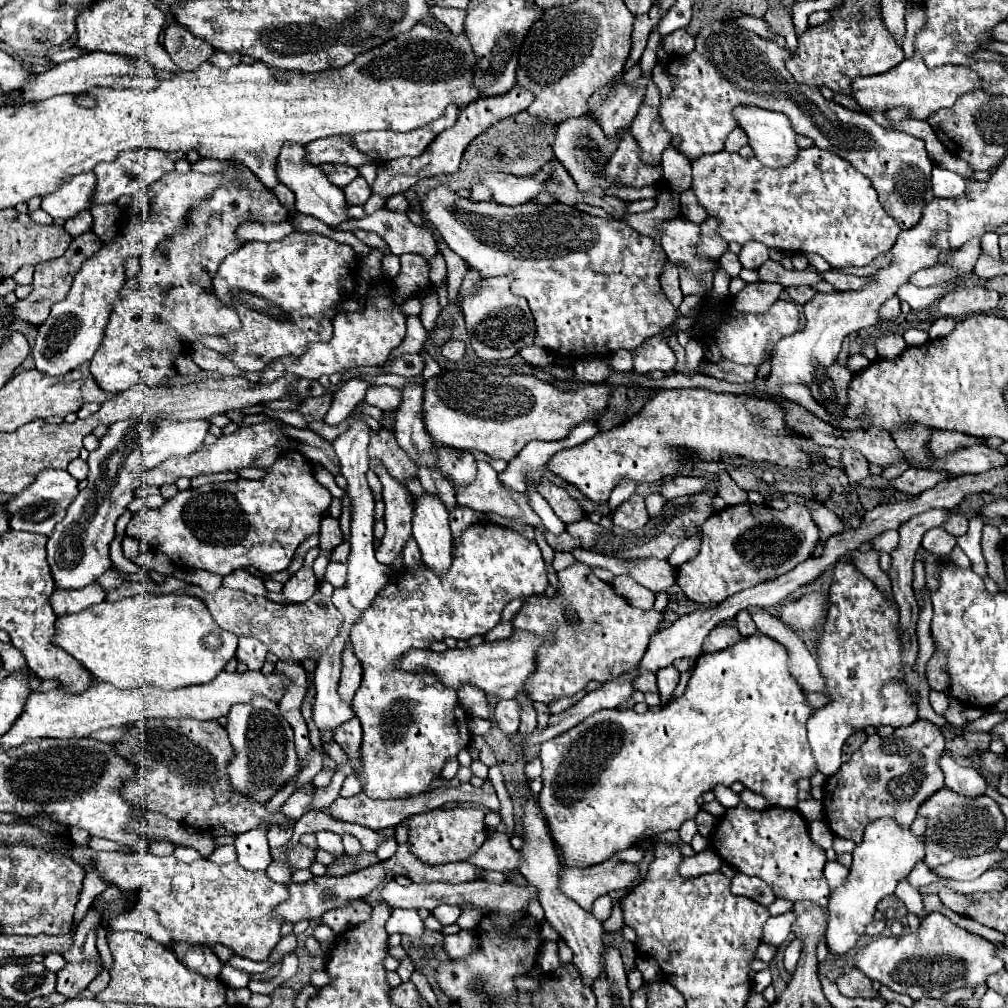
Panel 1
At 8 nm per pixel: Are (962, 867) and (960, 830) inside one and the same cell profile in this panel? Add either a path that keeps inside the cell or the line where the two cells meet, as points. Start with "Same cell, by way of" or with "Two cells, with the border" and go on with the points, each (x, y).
Two cells, with the border (936, 869), (939, 866), (948, 864), (953, 858), (979, 855), (982, 854), (982, 851), (990, 850), (990, 847), (997, 847)

